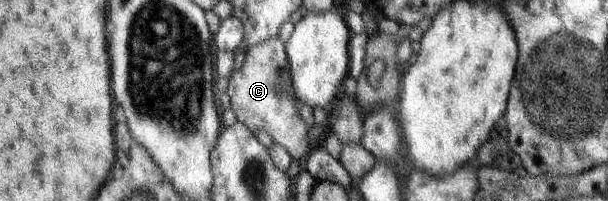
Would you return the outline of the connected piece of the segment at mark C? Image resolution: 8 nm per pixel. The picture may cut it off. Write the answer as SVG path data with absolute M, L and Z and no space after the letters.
M280 37L262 41L246 51L244 64L229 79L226 93L231 100L232 111L239 123L253 134L266 132L276 143L280 143L291 159L300 160L311 153L315 140L308 137L308 125L301 117L300 102L294 95L292 75L286 56L286 43Z

